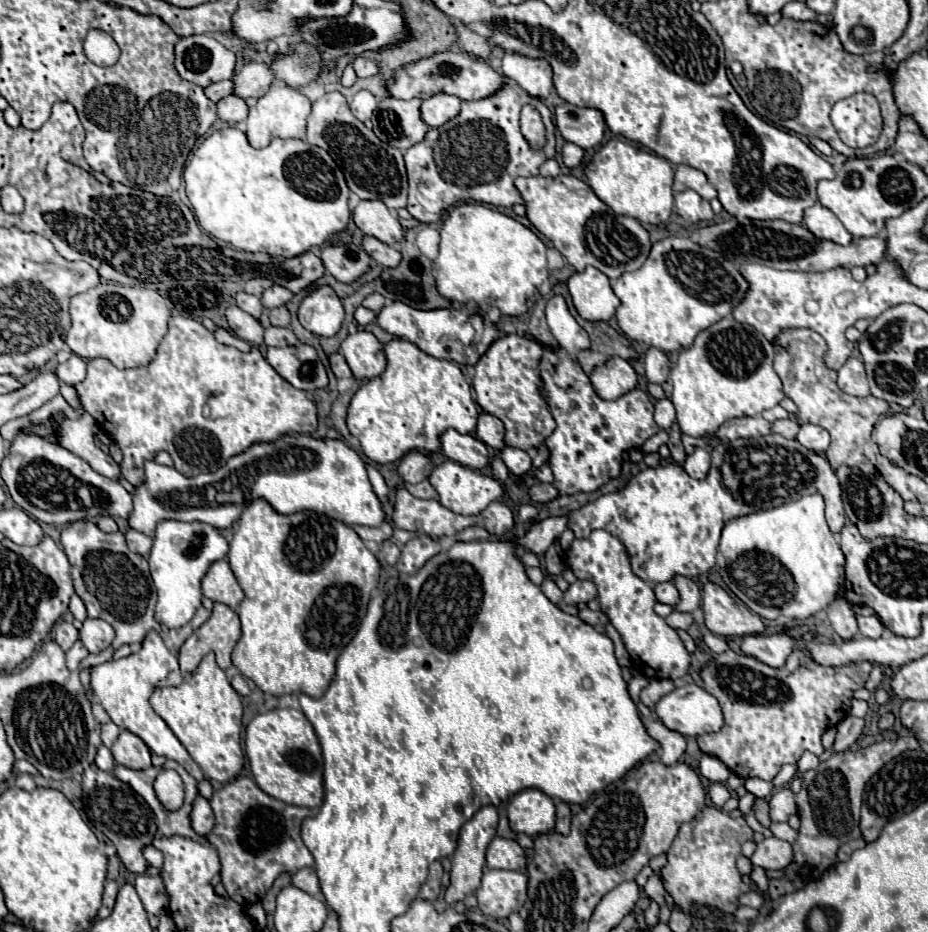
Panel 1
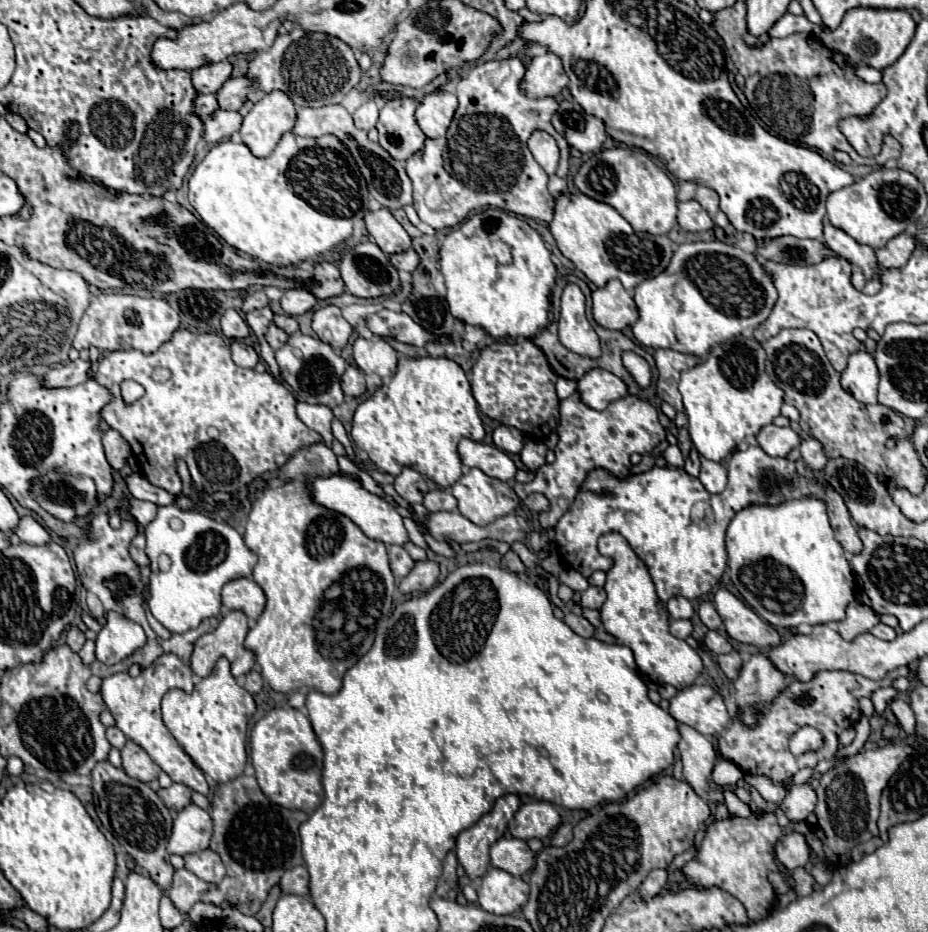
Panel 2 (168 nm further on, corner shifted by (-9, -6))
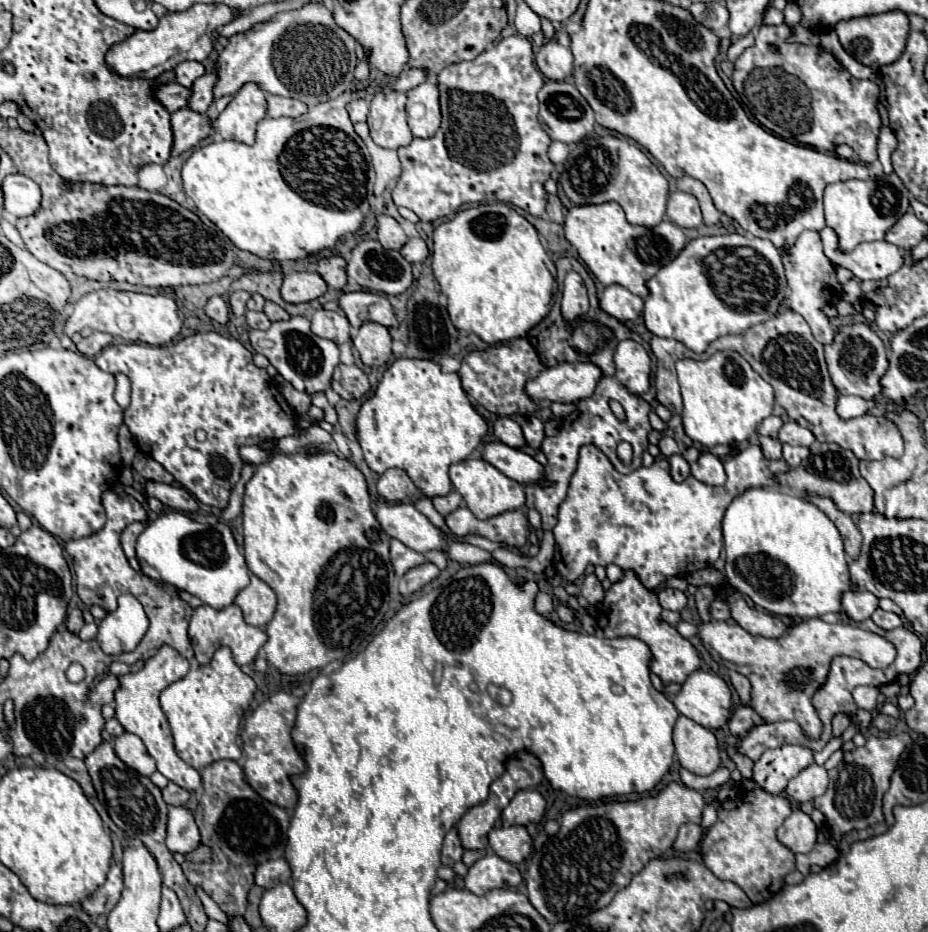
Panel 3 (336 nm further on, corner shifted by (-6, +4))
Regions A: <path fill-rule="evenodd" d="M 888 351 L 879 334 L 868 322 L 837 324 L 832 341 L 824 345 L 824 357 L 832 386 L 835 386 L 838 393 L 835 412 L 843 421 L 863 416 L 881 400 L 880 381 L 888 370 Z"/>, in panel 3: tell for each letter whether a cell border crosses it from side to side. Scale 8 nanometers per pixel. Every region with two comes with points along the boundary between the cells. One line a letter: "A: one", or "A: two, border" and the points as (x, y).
A: two, border (838, 395), (852, 394), (868, 400), (874, 398), (878, 400)

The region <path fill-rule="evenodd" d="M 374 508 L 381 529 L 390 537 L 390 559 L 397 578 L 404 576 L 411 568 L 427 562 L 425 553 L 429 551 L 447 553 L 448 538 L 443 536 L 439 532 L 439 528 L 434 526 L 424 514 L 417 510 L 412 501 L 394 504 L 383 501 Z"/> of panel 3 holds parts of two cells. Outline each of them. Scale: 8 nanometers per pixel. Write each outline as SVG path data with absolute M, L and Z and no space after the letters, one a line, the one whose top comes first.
M412 501L380 502L375 507L375 515L381 529L389 535L423 555L429 551L447 553L448 538L439 532Z
M395 538L390 539L390 559L397 578L404 576L411 568L427 562L425 555L412 550L412 548L405 546L403 542Z

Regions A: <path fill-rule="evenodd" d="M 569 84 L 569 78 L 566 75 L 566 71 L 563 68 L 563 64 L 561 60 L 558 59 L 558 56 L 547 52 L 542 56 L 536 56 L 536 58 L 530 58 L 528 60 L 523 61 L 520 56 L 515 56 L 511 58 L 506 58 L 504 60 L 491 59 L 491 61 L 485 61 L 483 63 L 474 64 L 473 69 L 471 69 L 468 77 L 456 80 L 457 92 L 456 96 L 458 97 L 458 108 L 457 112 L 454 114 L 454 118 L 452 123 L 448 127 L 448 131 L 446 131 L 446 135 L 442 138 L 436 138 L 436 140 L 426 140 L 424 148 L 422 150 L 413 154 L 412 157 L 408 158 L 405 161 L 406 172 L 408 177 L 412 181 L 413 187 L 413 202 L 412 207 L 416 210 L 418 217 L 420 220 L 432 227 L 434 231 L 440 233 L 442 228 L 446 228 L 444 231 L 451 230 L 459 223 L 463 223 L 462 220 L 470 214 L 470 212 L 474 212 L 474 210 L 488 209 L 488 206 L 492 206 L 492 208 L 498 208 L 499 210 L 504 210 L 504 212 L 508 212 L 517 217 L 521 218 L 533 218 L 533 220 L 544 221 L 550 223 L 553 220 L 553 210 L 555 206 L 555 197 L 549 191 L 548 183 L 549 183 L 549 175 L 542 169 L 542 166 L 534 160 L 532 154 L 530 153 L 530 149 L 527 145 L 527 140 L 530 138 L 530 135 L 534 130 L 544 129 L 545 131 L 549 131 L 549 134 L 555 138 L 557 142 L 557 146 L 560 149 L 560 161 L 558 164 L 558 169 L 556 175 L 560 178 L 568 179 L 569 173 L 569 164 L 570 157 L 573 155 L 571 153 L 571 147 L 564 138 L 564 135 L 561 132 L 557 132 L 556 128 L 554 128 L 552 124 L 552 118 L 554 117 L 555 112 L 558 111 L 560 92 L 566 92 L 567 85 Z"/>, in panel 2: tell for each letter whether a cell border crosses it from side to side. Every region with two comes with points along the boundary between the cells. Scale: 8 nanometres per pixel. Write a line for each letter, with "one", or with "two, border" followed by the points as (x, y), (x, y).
A: two, border (526, 60), (523, 74), (518, 83), (519, 89), (530, 97), (554, 96), (557, 98)

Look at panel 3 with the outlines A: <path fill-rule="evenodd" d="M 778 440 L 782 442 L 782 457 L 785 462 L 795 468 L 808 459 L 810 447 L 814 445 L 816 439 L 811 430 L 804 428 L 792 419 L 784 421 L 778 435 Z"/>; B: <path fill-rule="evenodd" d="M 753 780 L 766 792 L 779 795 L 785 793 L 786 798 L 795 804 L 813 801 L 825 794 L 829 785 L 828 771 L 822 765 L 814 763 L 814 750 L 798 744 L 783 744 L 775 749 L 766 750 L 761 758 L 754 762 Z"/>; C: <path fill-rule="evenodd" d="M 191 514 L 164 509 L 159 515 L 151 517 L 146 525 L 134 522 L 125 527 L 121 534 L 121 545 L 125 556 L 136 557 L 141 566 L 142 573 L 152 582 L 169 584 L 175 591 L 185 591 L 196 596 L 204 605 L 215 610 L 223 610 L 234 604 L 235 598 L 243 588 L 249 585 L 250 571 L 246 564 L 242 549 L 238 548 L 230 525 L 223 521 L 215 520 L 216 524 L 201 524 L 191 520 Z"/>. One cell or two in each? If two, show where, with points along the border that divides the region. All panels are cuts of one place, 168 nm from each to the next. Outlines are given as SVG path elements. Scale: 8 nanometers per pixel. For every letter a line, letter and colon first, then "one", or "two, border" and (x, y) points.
A: two, border (782, 443), (786, 442), (809, 448)
B: two, border (814, 763), (811, 763), (805, 769), (801, 769), (786, 784), (784, 791)
C: two, border (146, 525), (135, 542), (136, 556)

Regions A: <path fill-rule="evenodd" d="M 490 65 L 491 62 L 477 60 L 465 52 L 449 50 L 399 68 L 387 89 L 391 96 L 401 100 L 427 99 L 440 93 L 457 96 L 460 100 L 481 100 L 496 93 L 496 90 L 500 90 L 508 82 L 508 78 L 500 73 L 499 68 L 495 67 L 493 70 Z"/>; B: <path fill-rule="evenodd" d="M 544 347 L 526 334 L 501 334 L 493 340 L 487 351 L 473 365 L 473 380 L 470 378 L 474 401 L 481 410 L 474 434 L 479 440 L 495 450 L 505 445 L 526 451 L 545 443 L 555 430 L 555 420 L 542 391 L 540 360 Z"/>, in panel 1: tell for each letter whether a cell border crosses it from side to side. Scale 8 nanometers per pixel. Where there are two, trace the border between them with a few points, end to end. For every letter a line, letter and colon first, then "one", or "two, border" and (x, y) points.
A: one
B: two, border (481, 412), (486, 411), (494, 415), (504, 425), (505, 433), (503, 439), (506, 444)

